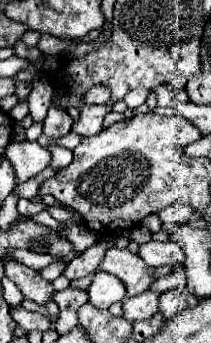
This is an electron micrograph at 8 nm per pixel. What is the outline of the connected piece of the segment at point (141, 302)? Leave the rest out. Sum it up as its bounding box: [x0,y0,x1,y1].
[123,290,159,324]

